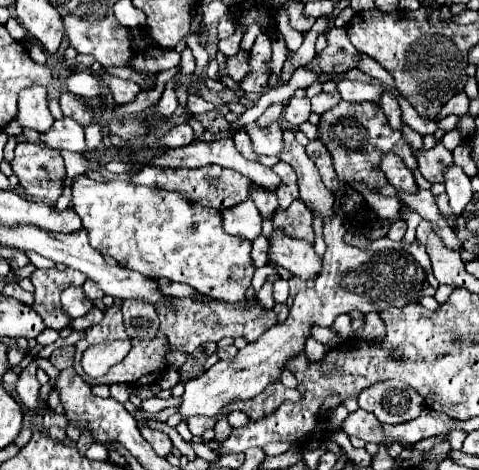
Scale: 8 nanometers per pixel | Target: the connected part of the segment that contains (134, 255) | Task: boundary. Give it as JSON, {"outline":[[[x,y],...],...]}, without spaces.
{"outline":[[[76,177],[72,183],[74,211],[90,235],[90,243],[102,255],[114,257],[122,267],[148,275],[186,283],[198,293],[220,301],[242,301],[252,281],[252,243],[232,237],[220,225],[220,211],[196,207],[174,191],[140,187],[124,179],[96,183]]]}

